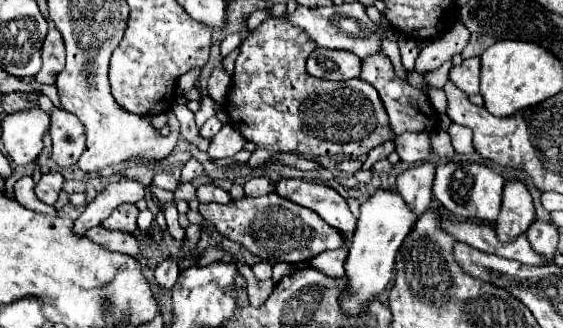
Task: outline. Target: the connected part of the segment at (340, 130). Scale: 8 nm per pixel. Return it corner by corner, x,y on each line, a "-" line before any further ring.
273,17
249,31
241,43
225,111
231,113
233,127
257,145
249,159
251,167
267,165
279,153
367,155
373,147
393,139
375,87
363,79
335,83
307,73
307,57
316,47
305,31

